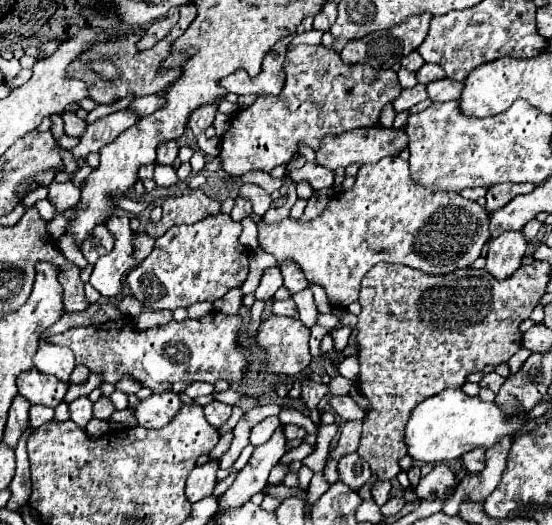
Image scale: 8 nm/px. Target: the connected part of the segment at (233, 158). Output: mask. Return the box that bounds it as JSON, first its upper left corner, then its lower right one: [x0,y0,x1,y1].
[221,46,401,176]

